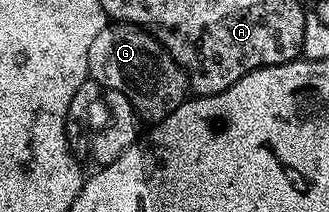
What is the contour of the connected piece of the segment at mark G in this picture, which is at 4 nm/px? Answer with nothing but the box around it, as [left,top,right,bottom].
[88,23,188,125]

